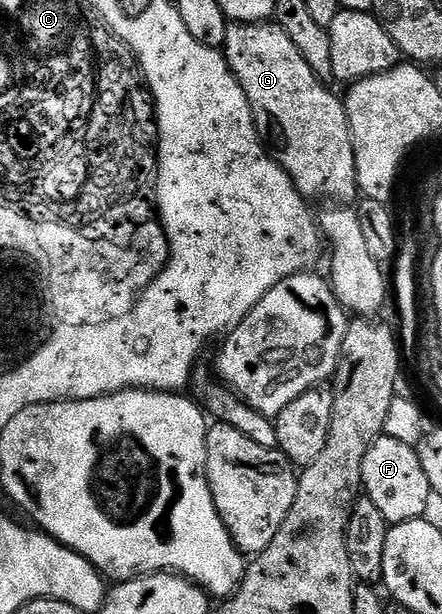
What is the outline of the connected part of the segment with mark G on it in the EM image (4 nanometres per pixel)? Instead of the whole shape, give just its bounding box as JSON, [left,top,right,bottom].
[221,21,360,205]

